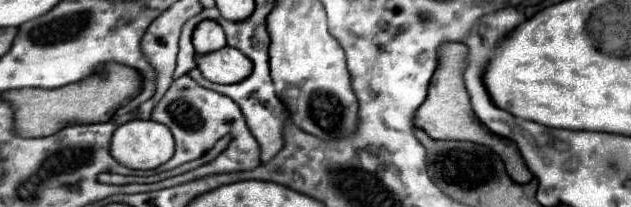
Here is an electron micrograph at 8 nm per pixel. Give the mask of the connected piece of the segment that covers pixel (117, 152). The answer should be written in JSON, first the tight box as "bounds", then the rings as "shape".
{"bounds":[110,119,174,169],"shape":[[[134,119],[114,131],[110,155],[130,169],[156,169],[174,155],[174,137],[162,123]]]}

